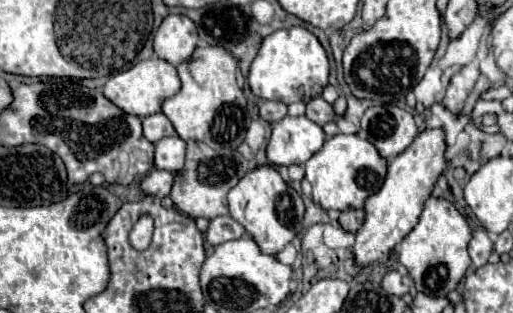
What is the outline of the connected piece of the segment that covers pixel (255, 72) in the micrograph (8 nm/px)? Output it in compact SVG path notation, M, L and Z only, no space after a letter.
M305 27L279 29L263 39L259 53L249 69L249 87L261 99L281 101L291 105L295 101L311 101L323 93L329 83L329 57L319 39Z

